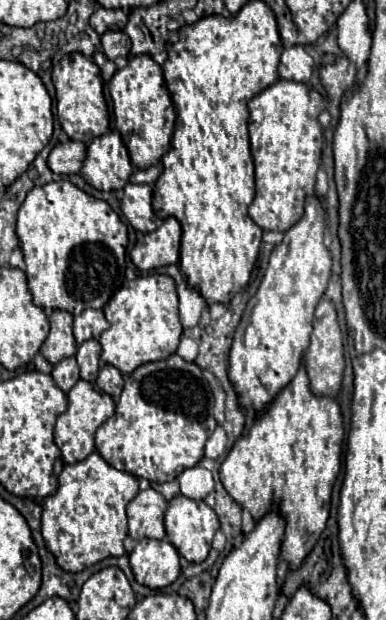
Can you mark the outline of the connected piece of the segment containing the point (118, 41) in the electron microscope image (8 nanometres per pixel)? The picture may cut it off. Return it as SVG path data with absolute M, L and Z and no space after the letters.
M109 31L101 35L103 53L107 59L115 61L117 57L127 57L131 49L131 39L123 31Z

